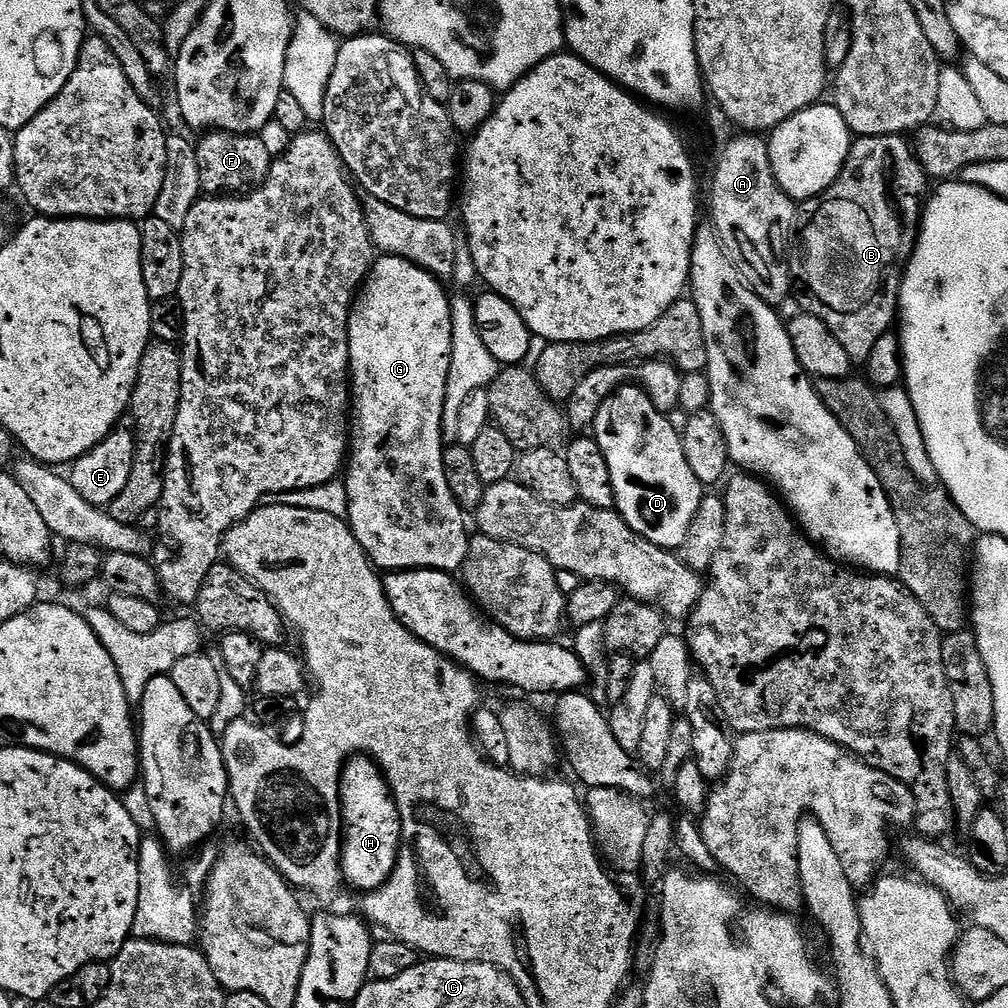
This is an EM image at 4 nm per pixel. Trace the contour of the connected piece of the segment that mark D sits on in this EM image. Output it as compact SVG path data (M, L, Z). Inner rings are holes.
M628 387L617 388L610 398L606 398L606 402L602 402L594 425L594 438L598 446L602 446L602 454L606 454L606 466L610 466L610 478L614 482L615 511L620 513L638 535L654 542L654 546L678 550L686 538L686 530L690 530L690 522L694 522L694 514L700 505L702 486L698 478L694 478L690 462L686 462L680 432L672 425L671 419L656 409L643 388Z

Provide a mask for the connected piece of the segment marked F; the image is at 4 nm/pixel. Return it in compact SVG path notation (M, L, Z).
M208 130L201 140L195 141L200 186L208 194L243 194L253 188L259 188L268 176L273 162L270 150L260 140L259 135L243 132L222 132Z

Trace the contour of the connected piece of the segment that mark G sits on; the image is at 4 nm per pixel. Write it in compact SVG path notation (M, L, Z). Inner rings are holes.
M381 255L376 263L372 265L372 271L369 272L367 280L362 285L362 291L352 301L352 312L348 316L348 367L350 369L350 455L346 460L346 475L343 477L342 483L346 494L348 495L348 515L346 517L354 538L358 538L358 542L362 546L364 553L368 555L373 565L380 570L407 570L410 568L433 568L439 572L456 574L463 569L464 560L468 557L468 541L470 532L464 529L464 519L466 513L460 507L460 503L454 498L454 494L450 494L450 486L446 486L446 470L442 470L442 454L446 447L446 437L444 434L444 403L446 402L446 382L448 381L448 371L450 370L450 354L452 353L452 305L450 296L444 293L444 288L439 279L433 276L426 268L420 268L414 262L410 262L402 256Z

